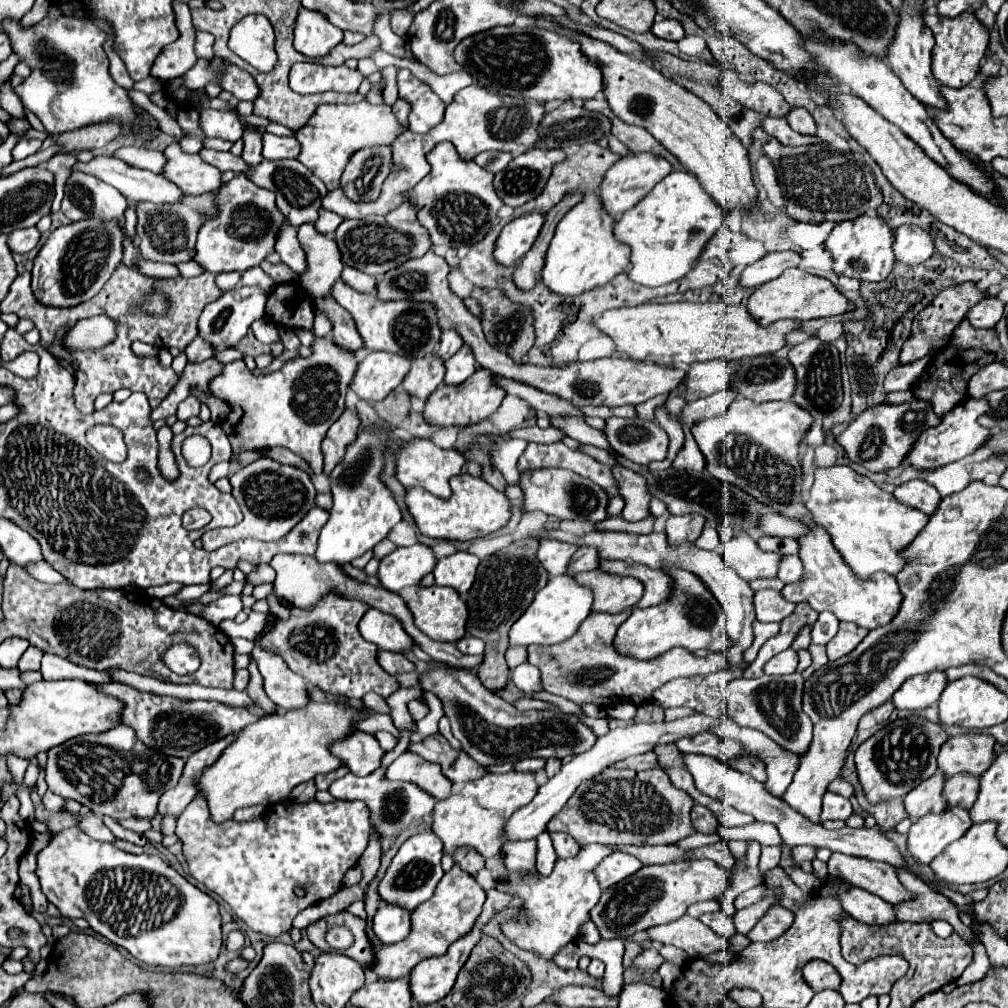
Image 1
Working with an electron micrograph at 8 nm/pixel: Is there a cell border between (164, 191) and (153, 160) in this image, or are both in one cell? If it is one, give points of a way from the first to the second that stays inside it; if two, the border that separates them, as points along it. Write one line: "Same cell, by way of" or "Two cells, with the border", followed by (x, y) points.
Two cells, with the border (114, 156), (135, 168), (142, 168), (150, 170), (155, 174), (160, 174)

